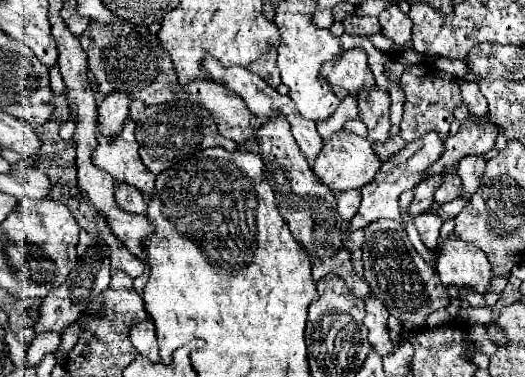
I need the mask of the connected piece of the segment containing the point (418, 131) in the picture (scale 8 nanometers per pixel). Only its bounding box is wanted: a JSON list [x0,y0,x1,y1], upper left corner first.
[401,63,461,143]

